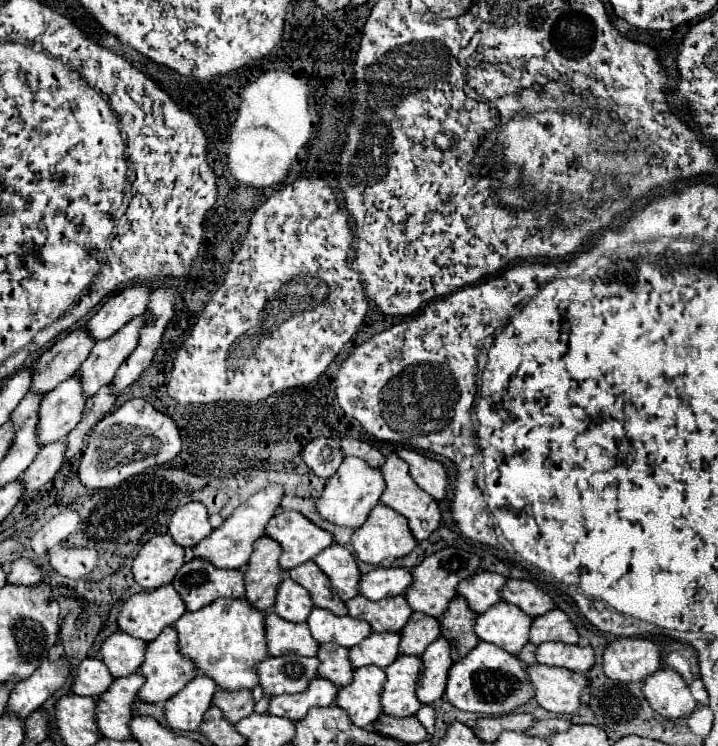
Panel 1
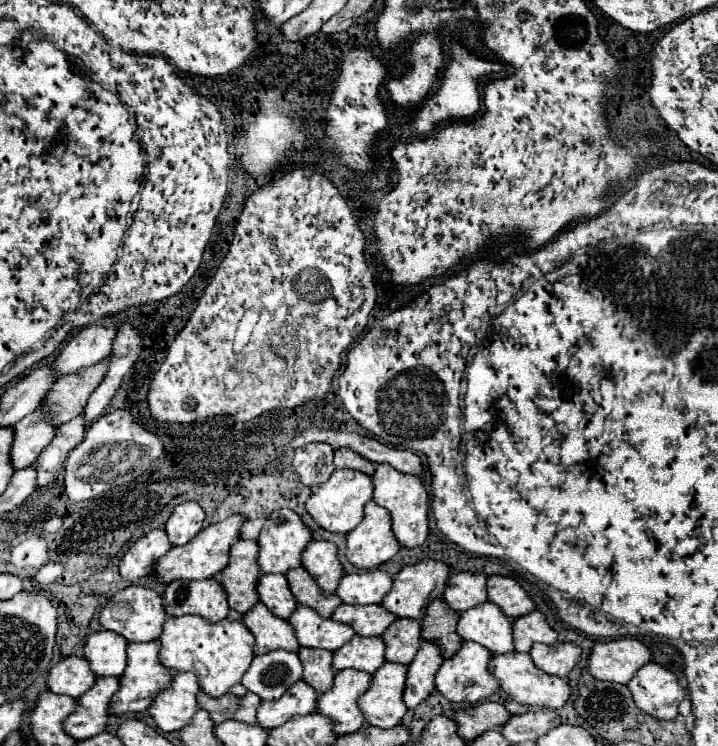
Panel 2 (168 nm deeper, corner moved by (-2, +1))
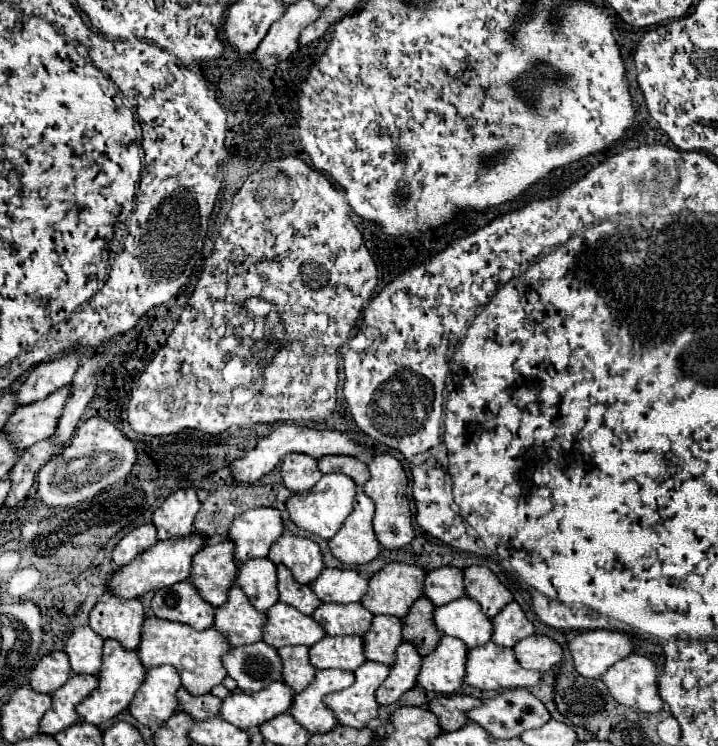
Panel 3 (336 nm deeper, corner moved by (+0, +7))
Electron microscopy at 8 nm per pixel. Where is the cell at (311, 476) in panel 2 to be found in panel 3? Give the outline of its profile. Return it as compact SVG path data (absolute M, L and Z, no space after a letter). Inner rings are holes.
M288 454L282 462L280 474L282 484L296 494L308 492L322 478L316 460L312 460L312 456L300 456L300 454Z

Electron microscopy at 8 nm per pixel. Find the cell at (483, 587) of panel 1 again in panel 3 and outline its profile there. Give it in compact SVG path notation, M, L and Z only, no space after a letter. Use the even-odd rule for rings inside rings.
M454 566L430 570L424 578L424 596L434 606L444 606L456 598L462 598L464 596L462 570Z

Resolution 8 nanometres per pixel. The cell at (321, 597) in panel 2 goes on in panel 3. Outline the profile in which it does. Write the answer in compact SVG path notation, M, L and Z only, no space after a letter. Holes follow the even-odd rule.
M278 568L278 594L280 602L296 608L298 612L304 612L306 616L310 616L320 606L320 600L312 596L312 590L308 586L292 582L288 568Z

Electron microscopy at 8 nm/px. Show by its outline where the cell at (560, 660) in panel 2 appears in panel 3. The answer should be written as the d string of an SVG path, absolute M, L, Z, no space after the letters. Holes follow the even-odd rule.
M532 634L514 646L516 660L522 668L546 672L562 660L562 648L542 634Z

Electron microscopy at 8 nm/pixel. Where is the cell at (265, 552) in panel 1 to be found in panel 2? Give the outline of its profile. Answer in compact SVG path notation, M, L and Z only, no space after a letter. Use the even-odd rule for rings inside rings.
M238 540L230 550L230 564L220 574L220 582L228 592L230 608L246 614L256 602L258 596L258 580L260 580L260 564L258 564L260 546L256 540Z

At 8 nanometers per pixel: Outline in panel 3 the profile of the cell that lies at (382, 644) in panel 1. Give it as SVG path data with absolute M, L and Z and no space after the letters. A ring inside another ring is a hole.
M326 636L310 648L310 664L316 670L338 668L354 672L364 660L360 636Z

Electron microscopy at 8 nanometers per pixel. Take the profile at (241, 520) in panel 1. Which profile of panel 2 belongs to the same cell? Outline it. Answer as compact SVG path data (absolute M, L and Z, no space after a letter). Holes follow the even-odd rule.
M232 514L222 522L216 522L204 530L200 530L186 546L174 546L168 554L162 556L162 562L158 562L156 574L164 582L172 580L206 580L212 576L218 576L230 562L230 548L240 540L240 530L246 524L244 514Z

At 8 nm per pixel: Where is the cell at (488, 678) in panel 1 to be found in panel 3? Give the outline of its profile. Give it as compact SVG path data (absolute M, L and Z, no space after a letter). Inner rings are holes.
M442 636L436 650L424 656L416 684L436 694L452 694L454 690L462 688L466 652L468 648L464 648L460 640Z

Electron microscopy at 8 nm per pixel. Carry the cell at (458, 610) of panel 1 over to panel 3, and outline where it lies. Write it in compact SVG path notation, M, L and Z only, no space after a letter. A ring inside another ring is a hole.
M422 596L402 618L402 640L414 644L422 656L432 652L440 640L440 632L436 632L436 626L432 624L432 612L434 604Z

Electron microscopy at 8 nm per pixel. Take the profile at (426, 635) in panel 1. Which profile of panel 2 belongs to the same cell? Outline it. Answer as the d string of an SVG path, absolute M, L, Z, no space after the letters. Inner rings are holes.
M398 618L382 634L386 642L386 660L408 666L422 644L422 626L412 618Z

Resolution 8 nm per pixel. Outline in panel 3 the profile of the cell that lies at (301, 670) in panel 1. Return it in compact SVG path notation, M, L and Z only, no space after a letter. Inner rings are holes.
M264 642L230 648L222 656L222 664L244 692L256 692L280 678L280 656Z

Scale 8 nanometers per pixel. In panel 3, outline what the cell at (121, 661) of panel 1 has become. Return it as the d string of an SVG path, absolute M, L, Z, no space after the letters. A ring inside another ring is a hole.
M90 626L74 628L64 648L70 660L72 672L96 674L100 670L100 648L102 648L102 638L96 636L96 632L92 632Z

